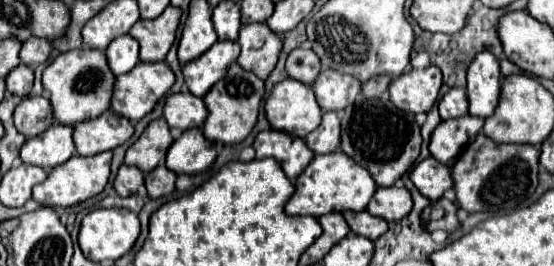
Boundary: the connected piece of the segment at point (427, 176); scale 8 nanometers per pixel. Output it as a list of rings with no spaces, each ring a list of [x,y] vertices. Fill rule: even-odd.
[[[432,156],[414,166],[414,170],[410,172],[410,180],[430,202],[436,202],[444,190],[452,188],[450,170],[444,164],[436,162]]]

